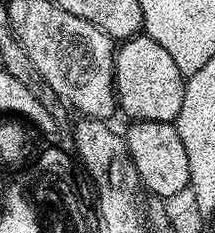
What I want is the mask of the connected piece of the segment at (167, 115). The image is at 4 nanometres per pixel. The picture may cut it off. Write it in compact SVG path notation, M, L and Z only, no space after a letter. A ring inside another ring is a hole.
M149 36L130 37L115 51L115 96L118 108L135 121L174 122L183 102L183 72L173 63L169 51Z

